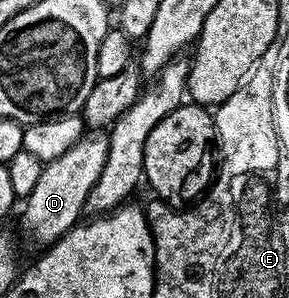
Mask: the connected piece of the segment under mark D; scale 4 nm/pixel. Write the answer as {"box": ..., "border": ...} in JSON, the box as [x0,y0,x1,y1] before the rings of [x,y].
{"box":[22,132,108,248],"border":[[[94,132],[91,136],[83,136],[79,142],[72,144],[64,156],[56,156],[56,160],[45,163],[40,172],[40,180],[36,188],[24,199],[26,206],[22,210],[22,226],[26,234],[38,245],[45,248],[52,245],[57,238],[64,237],[83,217],[88,192],[92,192],[92,184],[100,180],[100,172],[104,172],[104,160],[108,156],[108,137],[105,133]]]}

